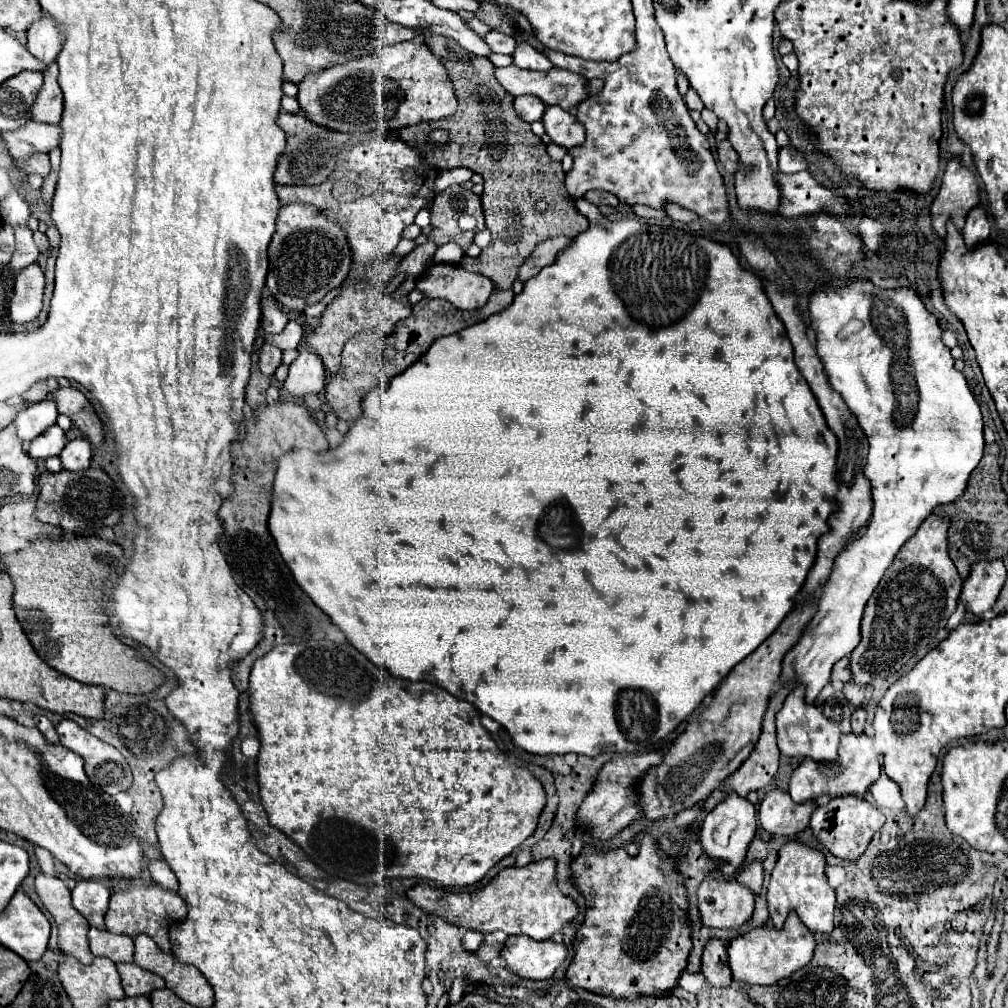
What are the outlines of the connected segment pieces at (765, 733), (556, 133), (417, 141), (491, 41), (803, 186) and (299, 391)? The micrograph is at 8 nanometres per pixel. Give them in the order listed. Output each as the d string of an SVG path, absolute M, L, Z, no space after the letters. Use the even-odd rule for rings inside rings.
M790 684L782 686L778 694L774 694L774 698L770 700L770 706L766 710L764 716L764 724L762 724L762 734L760 740L754 748L756 756L750 756L742 768L738 768L738 772L734 772L734 776L730 776L730 780L726 780L722 784L724 794L732 794L736 792L738 796L746 798L748 792L752 790L762 790L764 786L770 784L770 780L774 778L774 774L778 772L778 760L780 760L780 750L776 744L776 728L774 728L774 716L776 712L782 708L784 698L788 696L788 692L792 690Z
M548 108L542 122L546 126L546 134L550 136L550 140L568 150L580 146L586 140L584 126L562 108Z
M418 28L416 32L424 36L432 54L446 66L458 98L458 110L450 118L402 128L400 140L422 148L426 144L428 128L448 130L450 142L444 150L440 150L440 154L436 154L436 158L426 158L426 154L422 154L426 164L438 170L466 166L484 178L482 208L486 226L492 230L492 242L478 258L464 256L460 268L484 274L496 284L498 290L508 290L518 278L518 268L538 244L562 234L574 238L586 230L588 220L576 210L574 200L566 192L562 164L548 156L546 144L530 130L530 124L514 112L514 98L502 88L502 84L498 84L494 64L488 58L470 56L470 52L466 52L456 40L438 36L424 28ZM538 200L546 202L548 216L534 208Z
M492 30L490 34L486 34L484 40L486 40L488 46L492 48L492 52L500 52L500 54L512 54L514 48L518 46L512 36L506 36L506 34L496 32L496 30Z
M810 172L796 174L778 174L778 186L782 192L780 214L788 218L810 216L822 208L828 208L826 200L840 200L828 188L818 184Z
M302 350L290 364L288 378L284 380L284 390L294 398L302 398L306 394L318 394L324 386L326 370L320 356L316 352Z

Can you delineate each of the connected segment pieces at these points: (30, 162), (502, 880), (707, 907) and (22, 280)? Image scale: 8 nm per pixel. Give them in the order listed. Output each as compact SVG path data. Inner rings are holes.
M34 154L32 158L28 158L22 164L22 168L26 170L26 174L40 174L42 178L46 178L50 174L50 170L52 170L48 154Z
M554 860L532 862L524 868L504 868L494 880L474 892L444 892L430 886L416 886L410 890L410 900L424 912L436 914L438 918L454 926L476 930L482 934L502 930L508 936L524 934L532 940L548 940L578 914L576 904L566 898L556 886Z
M708 874L704 882L698 888L698 912L700 920L706 928L722 928L722 930L732 930L744 926L754 910L754 896L750 890L746 890L742 884L738 884L736 878L724 880L722 876Z
M30 264L16 276L14 296L10 302L12 322L32 322L42 310L44 296L44 272L38 264Z

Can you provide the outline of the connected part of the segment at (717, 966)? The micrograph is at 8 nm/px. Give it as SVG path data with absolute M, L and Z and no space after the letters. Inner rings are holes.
M710 940L702 954L702 974L714 988L726 988L732 982L732 972L728 968L726 946L720 940Z

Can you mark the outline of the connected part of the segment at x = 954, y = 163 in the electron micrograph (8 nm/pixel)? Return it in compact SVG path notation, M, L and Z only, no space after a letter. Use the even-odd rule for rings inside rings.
M950 160L942 178L942 188L930 208L934 232L944 238L946 222L954 222L958 230L964 228L966 214L978 206L978 184L974 172L964 168L958 160Z

